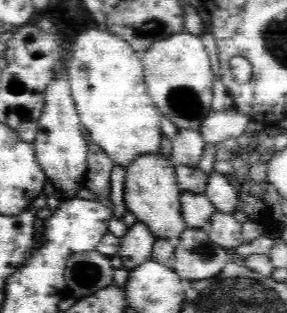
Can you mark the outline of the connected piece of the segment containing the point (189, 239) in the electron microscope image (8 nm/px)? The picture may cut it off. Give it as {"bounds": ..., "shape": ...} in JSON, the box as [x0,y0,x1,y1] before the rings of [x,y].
{"bounds":[165,228,233,281],"shape":[[[186,228],[165,266],[172,268],[185,281],[215,277],[233,260],[226,249],[214,243],[205,228]]]}

